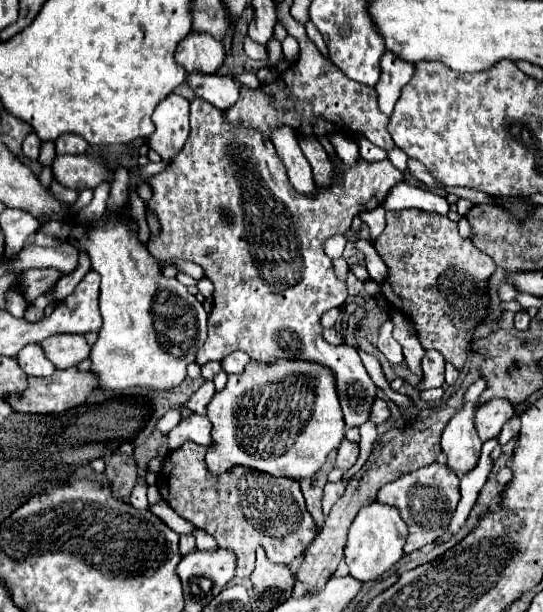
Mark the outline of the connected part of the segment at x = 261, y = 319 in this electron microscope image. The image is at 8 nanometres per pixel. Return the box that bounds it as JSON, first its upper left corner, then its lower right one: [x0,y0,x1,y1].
[147,98,403,428]

